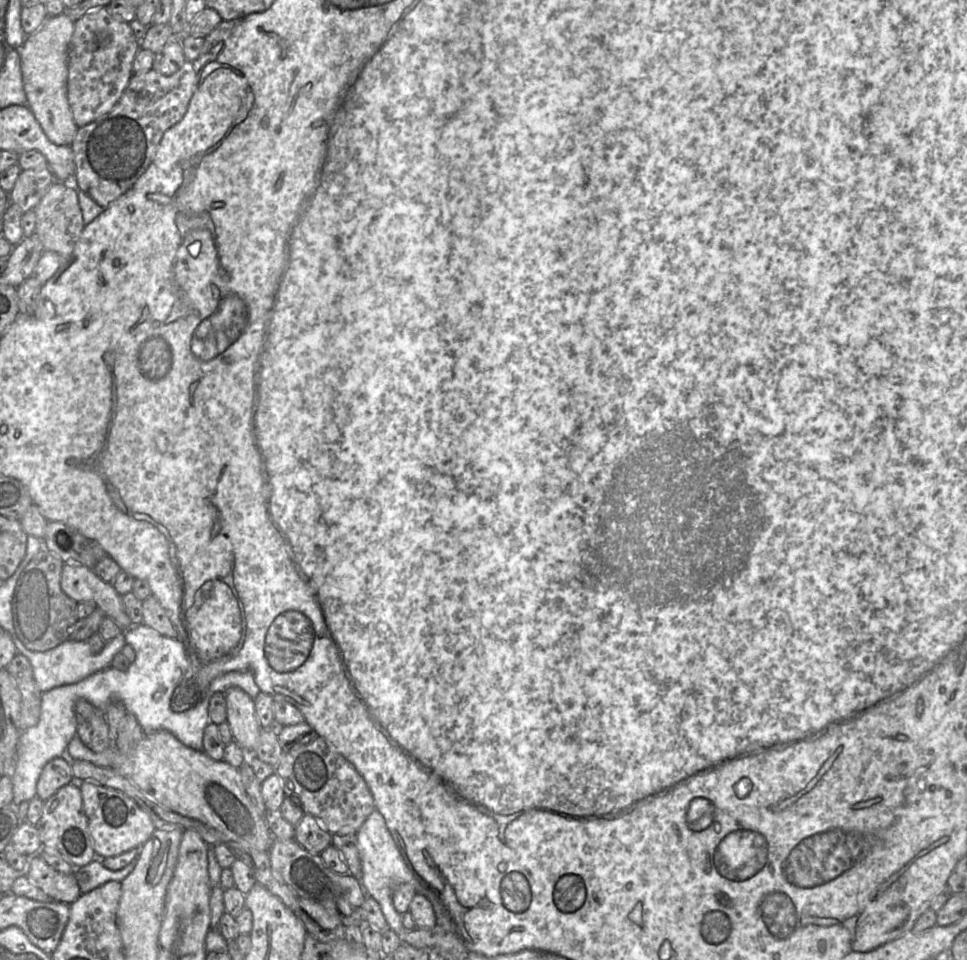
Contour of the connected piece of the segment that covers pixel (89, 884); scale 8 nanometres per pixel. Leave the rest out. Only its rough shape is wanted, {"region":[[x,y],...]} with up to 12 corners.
{"region":[[100,858],[75,868],[81,894],[108,881],[121,881],[136,859],[109,870]]}

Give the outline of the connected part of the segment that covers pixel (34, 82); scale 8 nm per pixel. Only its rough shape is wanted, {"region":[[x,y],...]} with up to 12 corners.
{"region":[[47,17],[17,48],[27,106],[47,138],[71,146],[67,98],[74,22]]}

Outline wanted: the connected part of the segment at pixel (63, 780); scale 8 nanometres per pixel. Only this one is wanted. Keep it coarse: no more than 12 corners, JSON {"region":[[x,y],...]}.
{"region":[[55,757],[39,775],[36,796],[45,801],[72,781],[70,759]]}

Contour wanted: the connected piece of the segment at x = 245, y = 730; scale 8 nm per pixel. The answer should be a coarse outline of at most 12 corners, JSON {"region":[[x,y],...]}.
{"region":[[238,687],[226,690],[232,739],[253,754],[262,729],[254,700]]}

